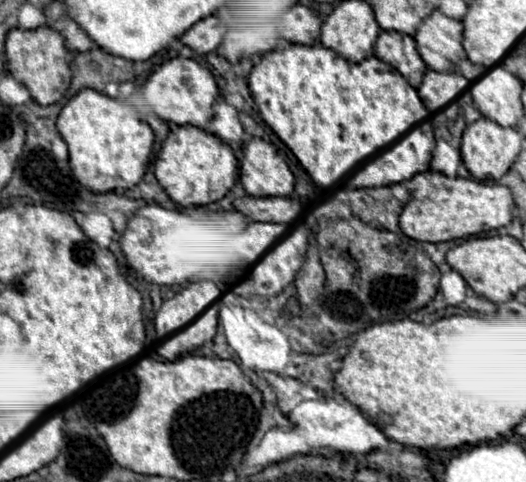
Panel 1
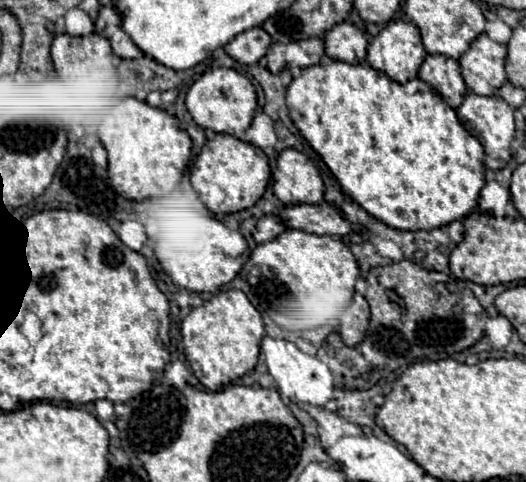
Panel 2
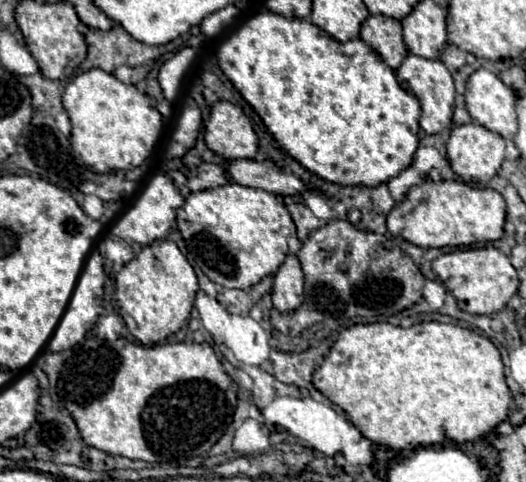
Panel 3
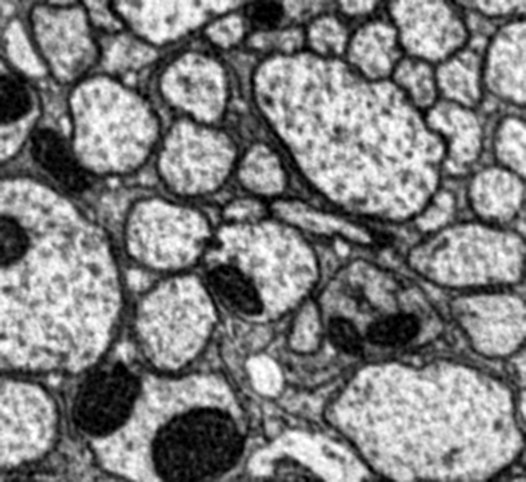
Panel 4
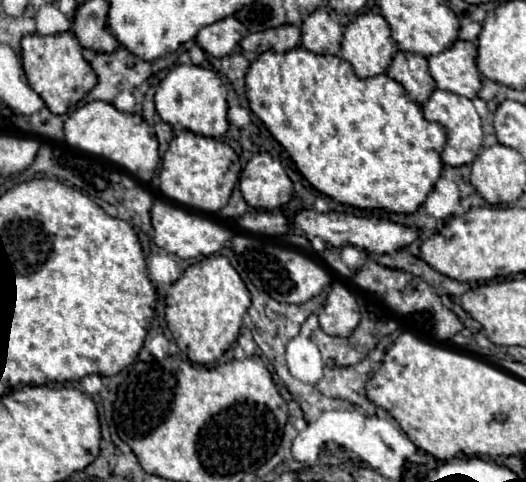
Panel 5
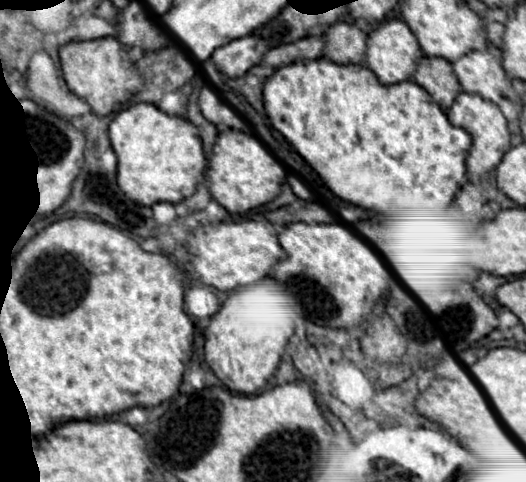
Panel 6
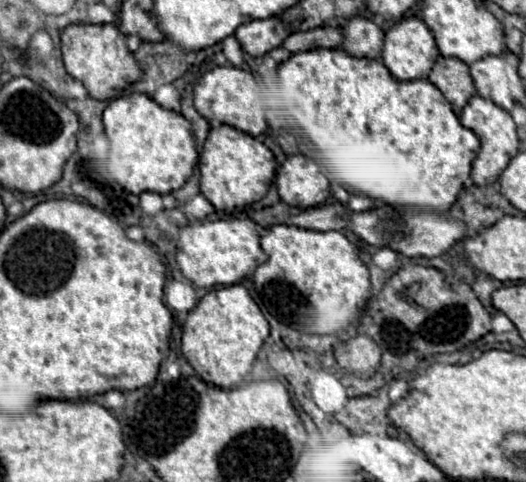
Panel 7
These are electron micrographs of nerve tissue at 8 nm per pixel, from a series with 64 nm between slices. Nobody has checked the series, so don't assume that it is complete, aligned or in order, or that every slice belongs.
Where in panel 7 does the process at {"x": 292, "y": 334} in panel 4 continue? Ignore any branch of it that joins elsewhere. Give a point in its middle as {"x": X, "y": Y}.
{"x": 361, "y": 356}

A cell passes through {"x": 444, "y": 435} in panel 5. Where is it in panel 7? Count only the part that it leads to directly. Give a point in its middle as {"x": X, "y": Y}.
{"x": 458, "y": 415}

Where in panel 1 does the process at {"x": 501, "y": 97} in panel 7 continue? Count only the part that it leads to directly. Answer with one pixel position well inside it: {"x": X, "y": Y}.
{"x": 438, "y": 38}

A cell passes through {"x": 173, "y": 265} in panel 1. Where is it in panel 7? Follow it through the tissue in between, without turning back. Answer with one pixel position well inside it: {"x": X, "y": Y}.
{"x": 216, "y": 254}

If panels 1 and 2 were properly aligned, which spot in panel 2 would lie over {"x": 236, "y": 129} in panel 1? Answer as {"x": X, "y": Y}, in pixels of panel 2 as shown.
{"x": 270, "y": 137}

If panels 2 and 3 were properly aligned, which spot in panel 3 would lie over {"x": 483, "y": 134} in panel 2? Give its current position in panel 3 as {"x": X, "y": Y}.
{"x": 421, "y": 94}

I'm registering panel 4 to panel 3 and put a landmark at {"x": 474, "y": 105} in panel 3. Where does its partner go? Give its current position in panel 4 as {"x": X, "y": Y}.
{"x": 500, "y": 149}

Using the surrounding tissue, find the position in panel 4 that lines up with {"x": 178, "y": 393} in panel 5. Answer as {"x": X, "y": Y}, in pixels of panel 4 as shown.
{"x": 142, "y": 398}

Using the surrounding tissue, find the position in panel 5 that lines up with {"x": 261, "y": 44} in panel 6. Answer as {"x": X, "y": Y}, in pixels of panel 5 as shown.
{"x": 245, "y": 26}

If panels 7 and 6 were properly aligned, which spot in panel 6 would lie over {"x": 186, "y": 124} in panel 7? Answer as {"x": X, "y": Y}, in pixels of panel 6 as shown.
{"x": 195, "y": 131}

